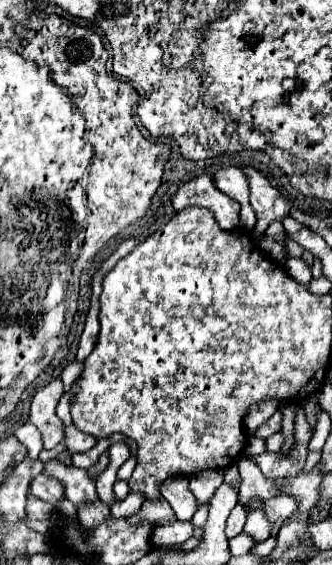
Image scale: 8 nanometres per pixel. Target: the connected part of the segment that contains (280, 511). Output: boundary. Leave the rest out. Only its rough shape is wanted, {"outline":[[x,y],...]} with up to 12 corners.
{"outline":[[274,497],[264,503],[266,517],[276,525],[278,535],[280,523],[296,509],[292,497]]}

